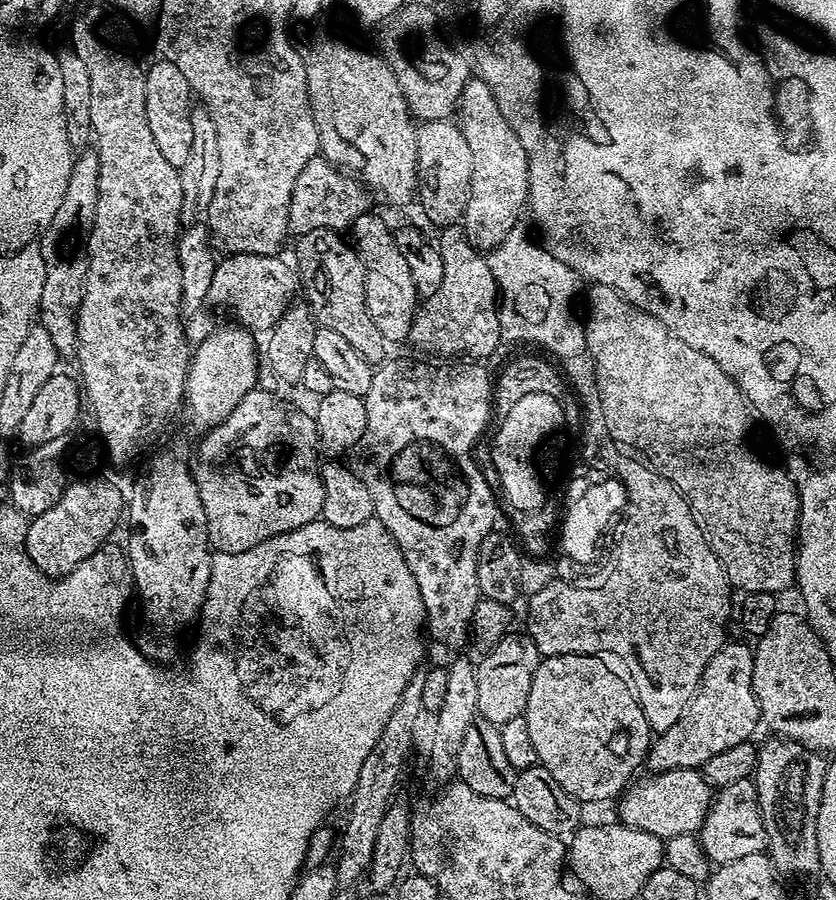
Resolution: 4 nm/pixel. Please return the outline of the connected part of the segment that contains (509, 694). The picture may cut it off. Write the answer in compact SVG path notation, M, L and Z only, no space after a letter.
M507 634L483 653L476 664L478 678L478 716L491 724L502 725L510 718L524 715L526 698L530 698L530 685L542 659L538 646L526 634Z

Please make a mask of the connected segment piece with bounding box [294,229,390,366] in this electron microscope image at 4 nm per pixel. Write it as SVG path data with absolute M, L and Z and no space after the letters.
M320 229L311 230L301 235L296 240L298 242L295 241L302 296L319 327L342 334L342 338L346 338L346 342L350 342L350 346L362 354L362 358L366 358L373 366L379 366L389 359L390 344L385 340L382 330L374 326L370 310L366 310L366 270L360 253L342 237L334 229Z

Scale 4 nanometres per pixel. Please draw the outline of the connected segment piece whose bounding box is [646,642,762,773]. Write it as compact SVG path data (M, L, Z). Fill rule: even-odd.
M726 642L710 658L706 670L700 679L700 688L696 692L696 697L688 704L688 709L670 726L670 730L659 733L653 739L651 748L648 749L647 767L652 767L653 773L674 770L675 768L698 768L703 769L708 765L715 755L722 754L723 751L730 750L731 747L738 746L739 743L746 743L753 739L756 727L761 727L760 707L756 701L756 695L752 689L752 675L754 674L753 649L744 644L732 644Z

